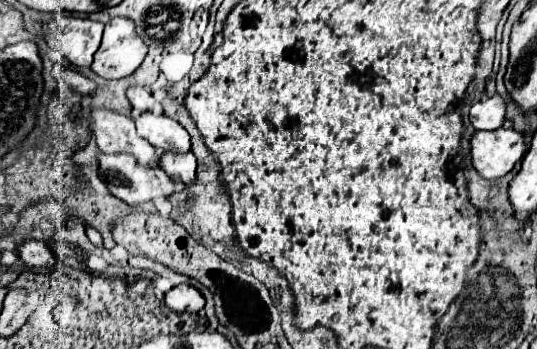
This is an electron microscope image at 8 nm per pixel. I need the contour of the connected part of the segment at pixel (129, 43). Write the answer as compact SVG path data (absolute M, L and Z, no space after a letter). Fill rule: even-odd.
M112 18L104 28L104 38L94 54L92 70L102 78L124 78L146 58L146 42L138 38L130 18Z

